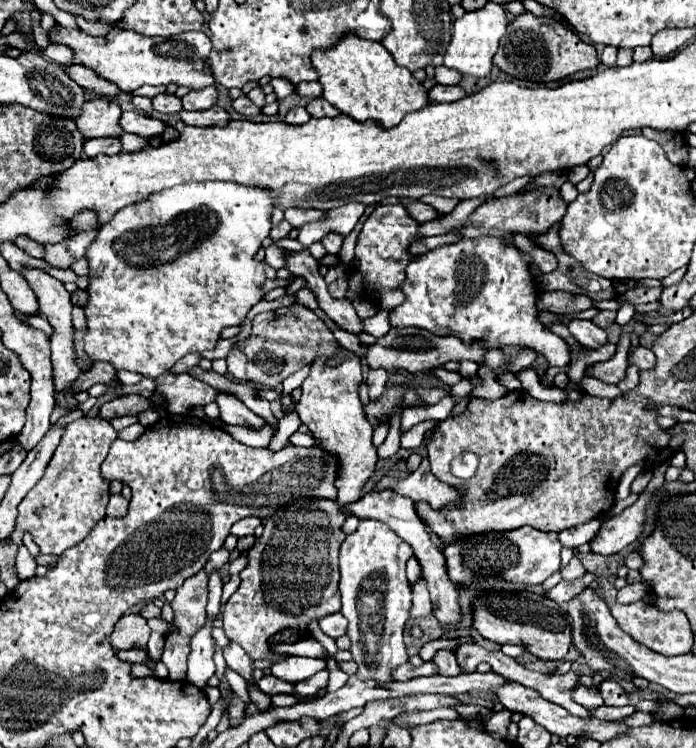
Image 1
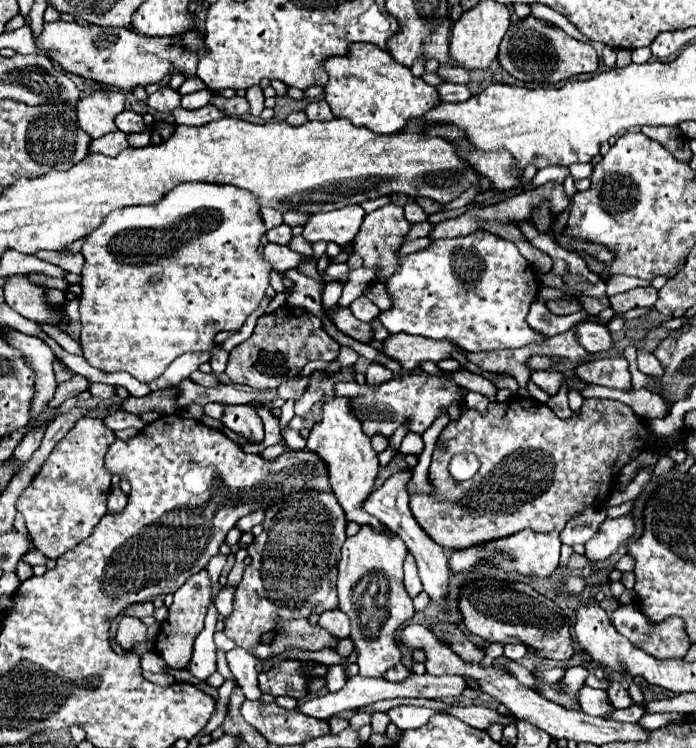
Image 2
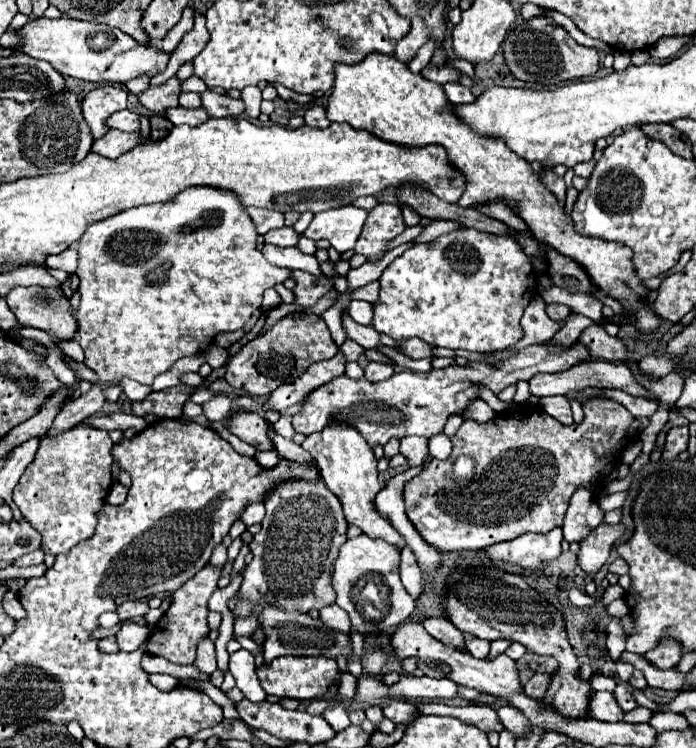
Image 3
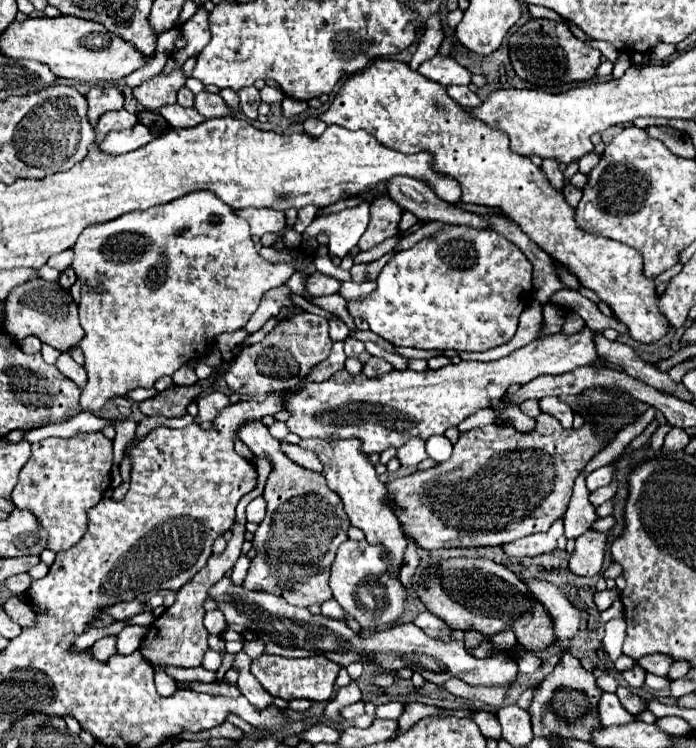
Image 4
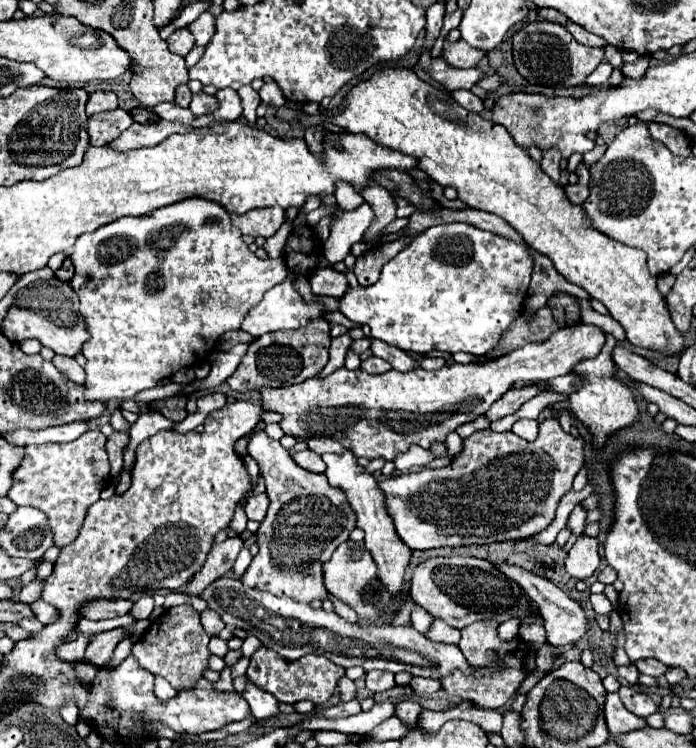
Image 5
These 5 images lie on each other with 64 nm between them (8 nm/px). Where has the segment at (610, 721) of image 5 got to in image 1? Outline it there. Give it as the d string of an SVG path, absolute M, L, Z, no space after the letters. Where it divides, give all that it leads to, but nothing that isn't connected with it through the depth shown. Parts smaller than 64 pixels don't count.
M578 686L574 692L572 692L572 698L582 704L588 712L596 710L598 706L604 706L604 700L598 692L598 688L586 688L586 686Z

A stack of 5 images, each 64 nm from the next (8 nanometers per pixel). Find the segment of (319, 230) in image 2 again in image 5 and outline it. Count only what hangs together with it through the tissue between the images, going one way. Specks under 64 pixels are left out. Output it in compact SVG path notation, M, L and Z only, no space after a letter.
M362 204L352 212L344 212L340 218L332 220L330 236L324 242L324 258L330 266L342 262L350 254L350 246L362 240L362 234L368 230L372 220L374 212L368 204Z

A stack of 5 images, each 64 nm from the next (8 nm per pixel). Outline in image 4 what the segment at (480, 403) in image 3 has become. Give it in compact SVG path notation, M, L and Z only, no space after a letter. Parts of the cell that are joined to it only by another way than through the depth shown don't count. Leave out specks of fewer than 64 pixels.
M484 408L480 412L476 412L474 416L470 416L468 420L460 422L458 424L458 432L466 432L466 430L472 430L472 428L480 428L480 426L486 426L486 424L492 424L496 420L496 414L492 408Z

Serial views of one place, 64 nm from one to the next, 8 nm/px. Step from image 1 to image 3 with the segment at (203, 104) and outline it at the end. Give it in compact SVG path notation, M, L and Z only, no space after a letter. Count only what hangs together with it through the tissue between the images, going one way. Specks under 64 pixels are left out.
M182 92L180 94L180 106L182 108L200 108L200 94Z

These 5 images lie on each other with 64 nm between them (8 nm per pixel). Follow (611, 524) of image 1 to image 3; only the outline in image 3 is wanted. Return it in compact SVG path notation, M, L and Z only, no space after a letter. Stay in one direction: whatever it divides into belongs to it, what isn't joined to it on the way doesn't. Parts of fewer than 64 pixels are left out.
M600 524L598 528L594 528L584 540L580 540L580 550L576 554L578 566L588 576L594 576L608 560L608 554L612 546L618 542L618 538L622 536L622 532L624 532L622 524L616 524L616 526Z

